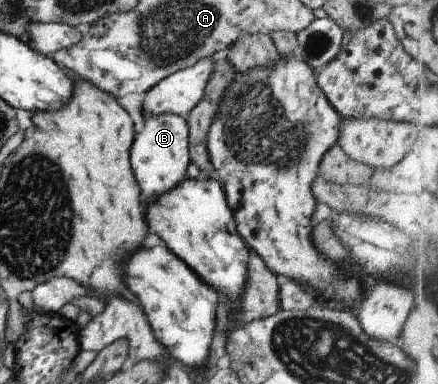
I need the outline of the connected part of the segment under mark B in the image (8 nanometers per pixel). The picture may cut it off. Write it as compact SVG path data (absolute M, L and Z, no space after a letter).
M170 113L151 116L145 122L145 128L134 134L133 150L131 150L131 166L133 174L141 186L143 202L155 200L163 196L183 180L187 180L187 169L191 162L188 146L188 125L184 117Z

